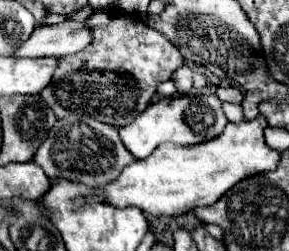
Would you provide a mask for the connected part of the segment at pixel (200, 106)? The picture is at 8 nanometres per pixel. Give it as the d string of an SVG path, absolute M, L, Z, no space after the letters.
M215 94L159 98L157 102L151 102L131 124L119 128L119 138L137 160L143 160L163 142L177 146L193 146L213 140L223 132L225 124L227 118L221 110L221 100Z

